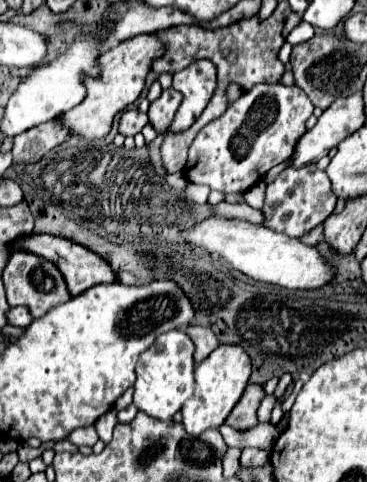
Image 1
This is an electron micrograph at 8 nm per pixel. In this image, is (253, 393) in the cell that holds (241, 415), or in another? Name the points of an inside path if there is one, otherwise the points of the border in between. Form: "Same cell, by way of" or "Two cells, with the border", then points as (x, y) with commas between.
Same cell, by way of (245, 403)

